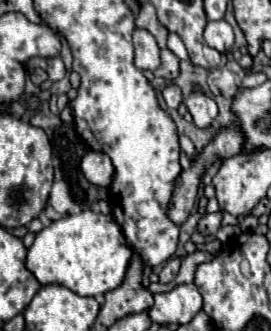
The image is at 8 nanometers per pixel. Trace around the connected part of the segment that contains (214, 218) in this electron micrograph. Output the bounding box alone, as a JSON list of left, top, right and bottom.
[198,212,222,236]

